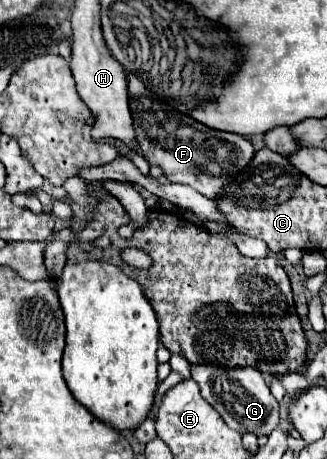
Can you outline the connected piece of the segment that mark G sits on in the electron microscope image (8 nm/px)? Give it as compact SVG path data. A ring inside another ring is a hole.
M192 365L192 379L200 385L202 397L222 415L230 429L238 433L254 433L256 437L268 435L280 421L278 415L278 401L272 397L270 389L264 383L264 375L254 369L238 369L226 371L224 367L206 367L206 365Z

